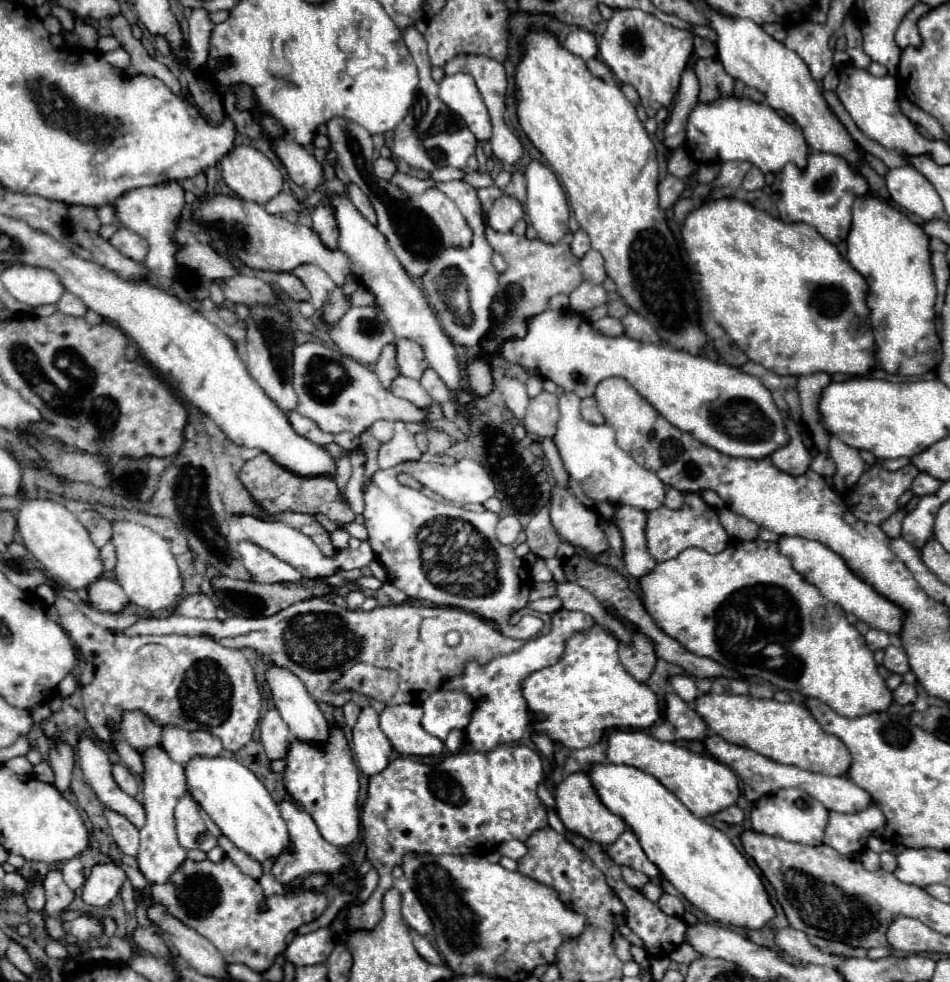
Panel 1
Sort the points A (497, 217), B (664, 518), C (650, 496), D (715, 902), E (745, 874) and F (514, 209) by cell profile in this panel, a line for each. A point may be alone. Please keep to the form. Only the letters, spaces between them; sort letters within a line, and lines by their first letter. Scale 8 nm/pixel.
A F
B
C
D E

